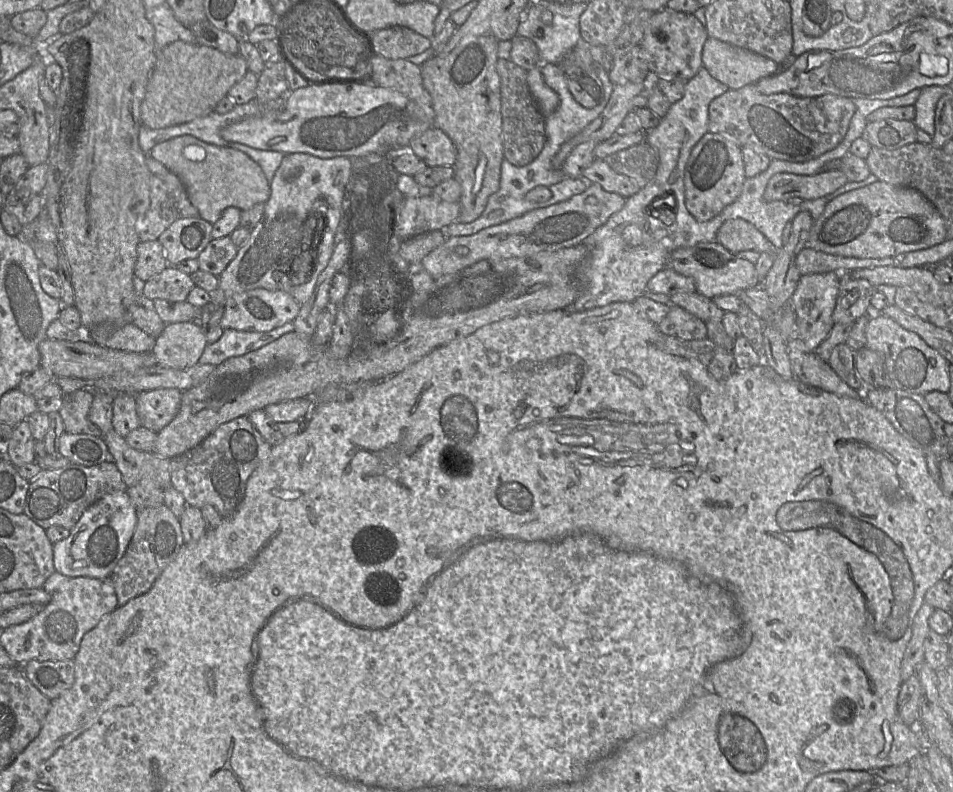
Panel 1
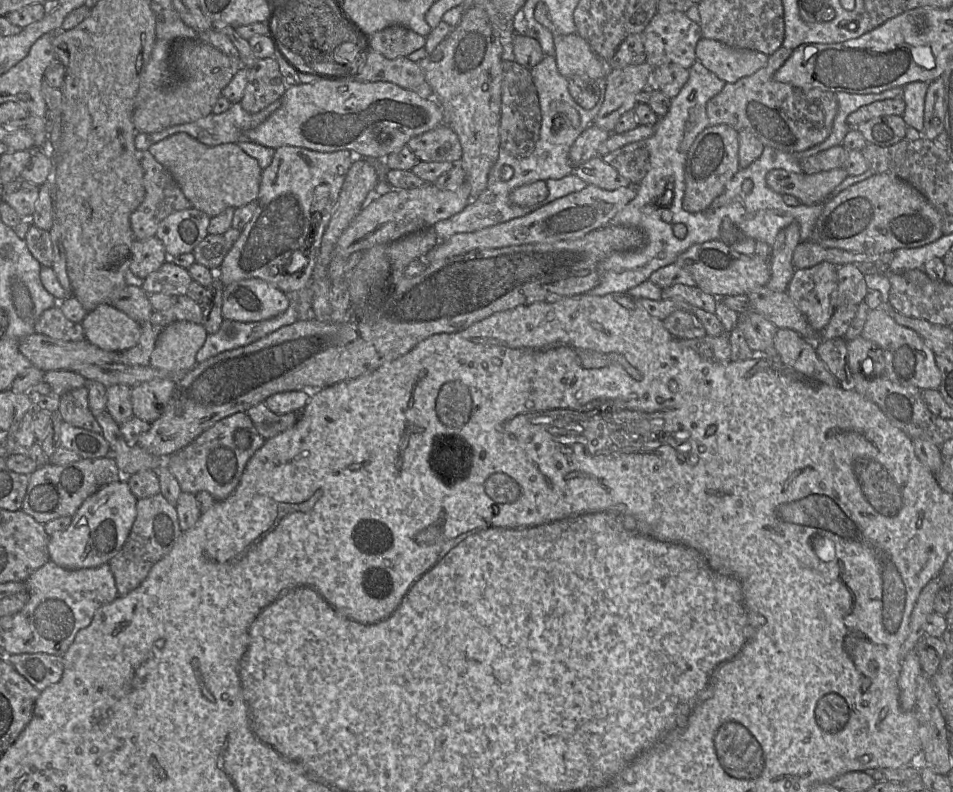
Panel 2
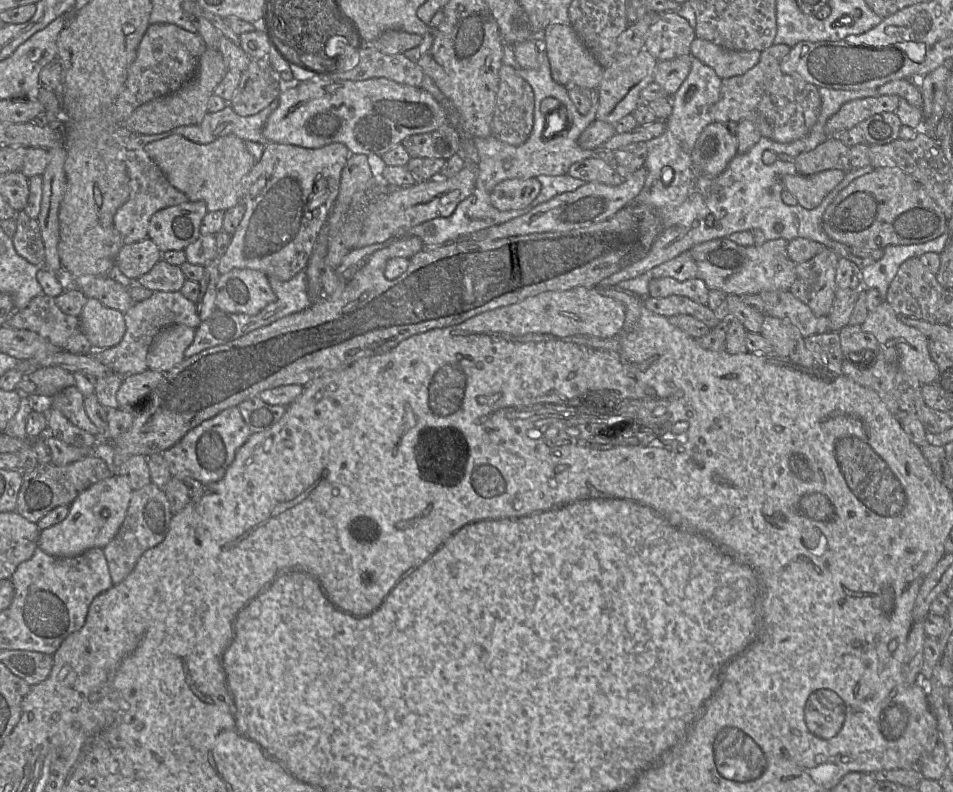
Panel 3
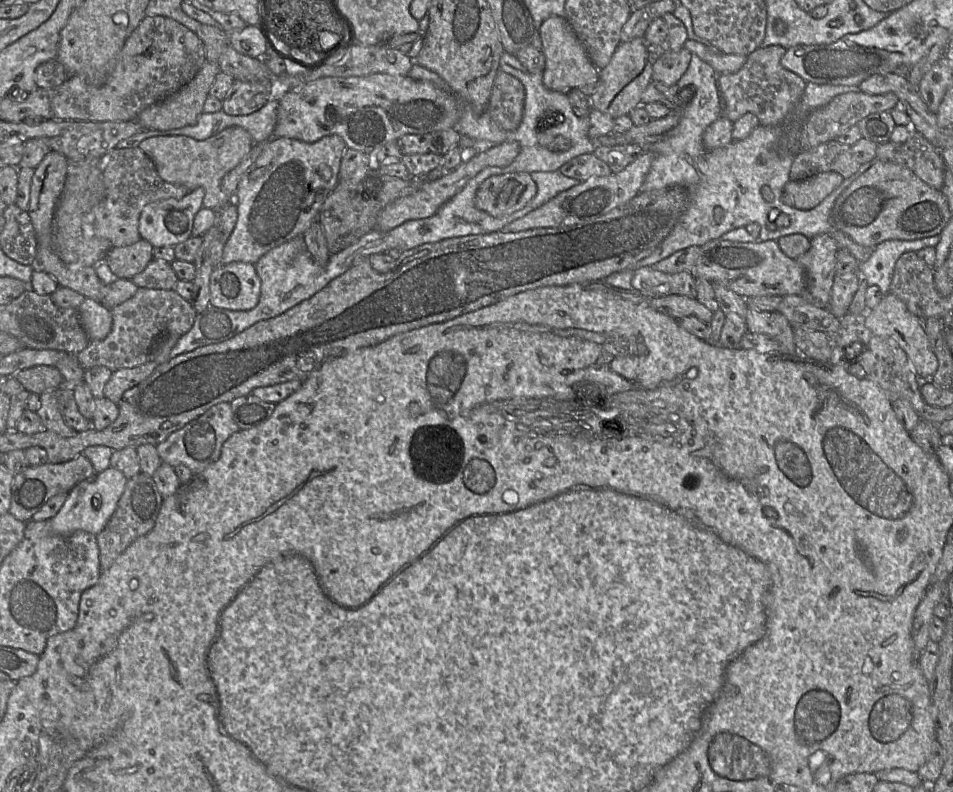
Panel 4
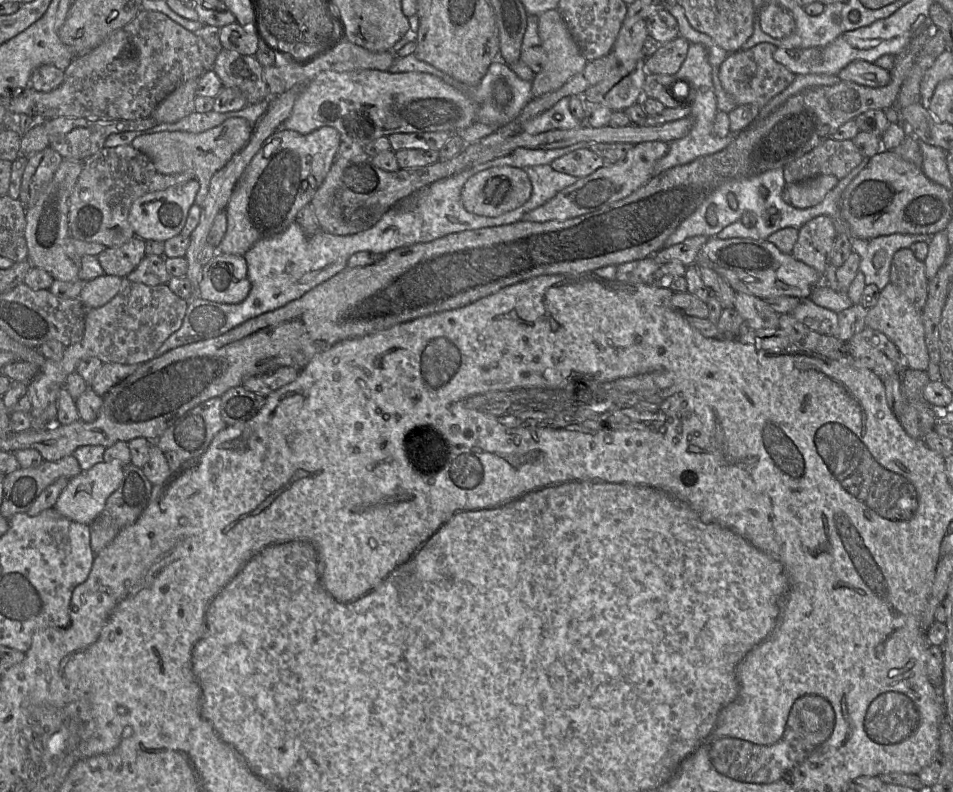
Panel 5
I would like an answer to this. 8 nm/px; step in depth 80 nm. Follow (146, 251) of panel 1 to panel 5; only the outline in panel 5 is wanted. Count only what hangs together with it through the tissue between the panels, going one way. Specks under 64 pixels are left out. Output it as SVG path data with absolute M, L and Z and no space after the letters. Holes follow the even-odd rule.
M135 236L119 247L106 248L97 259L106 275L126 277L145 256L145 240Z

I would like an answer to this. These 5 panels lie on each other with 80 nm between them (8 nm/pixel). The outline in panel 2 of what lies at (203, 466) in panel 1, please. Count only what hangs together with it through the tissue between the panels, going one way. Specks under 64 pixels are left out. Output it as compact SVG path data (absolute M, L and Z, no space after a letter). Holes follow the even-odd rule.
M238 412L219 420L165 460L181 491L193 495L207 491L216 501L222 501L235 491L248 461L264 443L265 439L258 433L248 414Z

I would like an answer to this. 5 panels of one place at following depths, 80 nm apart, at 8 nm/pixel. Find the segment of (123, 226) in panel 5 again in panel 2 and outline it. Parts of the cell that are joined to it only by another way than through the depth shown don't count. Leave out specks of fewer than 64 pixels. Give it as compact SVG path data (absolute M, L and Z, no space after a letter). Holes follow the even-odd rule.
M137 149L137 156L144 171L145 197L131 214L130 223L135 240L146 240L155 236L163 219L177 211L189 209L193 206L172 174L148 150L140 151Z

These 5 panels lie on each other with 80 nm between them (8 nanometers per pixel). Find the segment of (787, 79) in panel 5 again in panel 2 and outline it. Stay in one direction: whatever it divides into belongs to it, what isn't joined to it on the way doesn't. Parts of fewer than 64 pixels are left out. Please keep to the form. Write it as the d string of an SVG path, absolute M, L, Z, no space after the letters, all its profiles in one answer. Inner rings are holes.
M780 47L768 56L765 67L734 83L726 83L722 91L706 105L710 126L725 124L737 132L748 130L764 146L789 154L805 151L825 141L832 132L838 113L835 93L818 88L803 89L774 79L792 51Z

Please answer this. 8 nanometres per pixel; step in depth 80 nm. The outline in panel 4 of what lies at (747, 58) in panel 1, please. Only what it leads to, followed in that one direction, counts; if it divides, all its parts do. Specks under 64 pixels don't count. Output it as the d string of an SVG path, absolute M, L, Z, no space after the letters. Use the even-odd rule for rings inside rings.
M687 40L684 47L691 54L696 54L702 61L709 64L718 74L730 74L739 71L747 60L746 55L725 54L717 49L694 40Z

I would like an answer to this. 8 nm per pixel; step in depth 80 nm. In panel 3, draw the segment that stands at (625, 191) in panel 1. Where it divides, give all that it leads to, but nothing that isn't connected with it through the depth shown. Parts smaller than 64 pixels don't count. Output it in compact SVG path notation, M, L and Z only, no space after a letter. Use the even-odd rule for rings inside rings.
M591 157L571 165L567 174L585 182L618 186L624 179L600 157Z

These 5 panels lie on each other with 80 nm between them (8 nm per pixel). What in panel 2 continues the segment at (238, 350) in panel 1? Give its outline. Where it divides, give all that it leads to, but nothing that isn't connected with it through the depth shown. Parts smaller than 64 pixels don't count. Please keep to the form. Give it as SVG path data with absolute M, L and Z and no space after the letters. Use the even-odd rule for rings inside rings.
M303 290L286 294L290 300L289 307L276 317L257 322L223 319L219 330L207 335L203 346L195 356L196 362L200 363L222 352L249 345L283 326L296 322L298 320L296 295L301 291Z

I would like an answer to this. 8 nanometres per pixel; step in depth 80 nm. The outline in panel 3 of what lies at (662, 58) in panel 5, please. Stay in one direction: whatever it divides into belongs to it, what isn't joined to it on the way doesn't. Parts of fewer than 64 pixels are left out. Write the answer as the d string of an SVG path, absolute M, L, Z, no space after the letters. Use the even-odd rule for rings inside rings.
M684 55L672 60L658 61L654 72L654 81L669 97L672 97L689 75L692 56Z

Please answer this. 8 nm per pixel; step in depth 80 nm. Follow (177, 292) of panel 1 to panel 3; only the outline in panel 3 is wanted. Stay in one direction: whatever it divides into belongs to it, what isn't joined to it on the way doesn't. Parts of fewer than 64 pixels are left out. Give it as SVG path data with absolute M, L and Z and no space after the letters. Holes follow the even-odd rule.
M160 260L148 273L139 277L137 281L144 288L154 292L180 292L186 277L179 266Z

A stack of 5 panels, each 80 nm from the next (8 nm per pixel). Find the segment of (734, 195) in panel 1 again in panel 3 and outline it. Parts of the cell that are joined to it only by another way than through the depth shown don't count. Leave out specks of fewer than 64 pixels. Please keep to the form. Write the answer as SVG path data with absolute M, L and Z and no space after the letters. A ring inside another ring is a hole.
M712 122L707 125L691 154L692 168L697 176L696 191L706 192L710 182L737 154L736 123Z

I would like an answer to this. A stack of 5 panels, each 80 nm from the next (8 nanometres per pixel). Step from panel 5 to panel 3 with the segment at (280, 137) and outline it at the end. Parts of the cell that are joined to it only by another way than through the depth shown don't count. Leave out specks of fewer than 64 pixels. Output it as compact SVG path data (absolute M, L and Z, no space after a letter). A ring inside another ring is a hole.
M267 143L261 158L244 178L240 203L245 206L245 214L226 252L219 258L219 273L222 275L235 268L247 268L288 281L305 270L315 248L315 237L323 229L319 216L322 211L329 211L330 214L339 195L342 170L351 154L342 143L332 143L317 149Z

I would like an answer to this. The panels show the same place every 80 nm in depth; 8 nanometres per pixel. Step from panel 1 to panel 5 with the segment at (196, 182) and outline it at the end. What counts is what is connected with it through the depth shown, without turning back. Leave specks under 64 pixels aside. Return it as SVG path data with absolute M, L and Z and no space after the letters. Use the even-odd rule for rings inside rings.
M231 117L220 125L201 133L185 131L161 131L135 138L131 146L146 154L161 174L191 173L192 179L200 184L195 204L202 207L211 178L241 151L249 142L253 127L246 119Z

